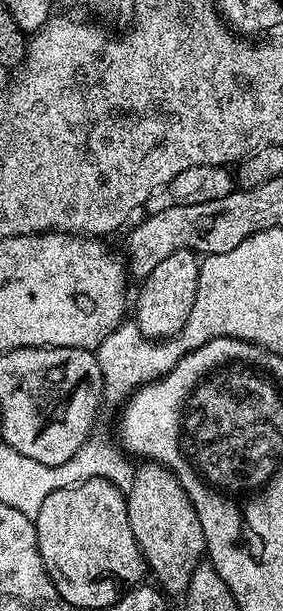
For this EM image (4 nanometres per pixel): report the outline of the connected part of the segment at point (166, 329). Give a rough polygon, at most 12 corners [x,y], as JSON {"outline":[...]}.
{"outline":[[169,253],[138,284],[146,339],[173,337],[197,297],[200,256]]}

